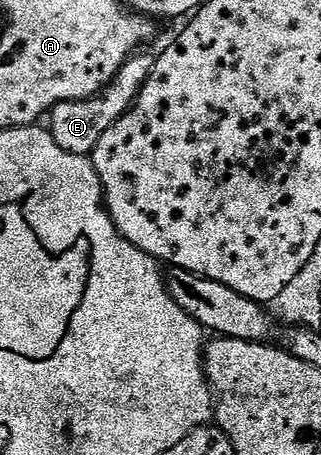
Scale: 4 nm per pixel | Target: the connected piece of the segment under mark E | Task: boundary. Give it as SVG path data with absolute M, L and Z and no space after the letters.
M139 52L127 60L124 68L110 84L93 98L61 102L52 107L48 115L48 129L52 140L56 140L56 144L60 144L60 148L64 148L64 152L93 155L104 132L108 132L108 128L112 128L112 124L116 124L116 120L120 120L134 107L144 84L148 84L148 80L152 76L155 55L146 53Z

